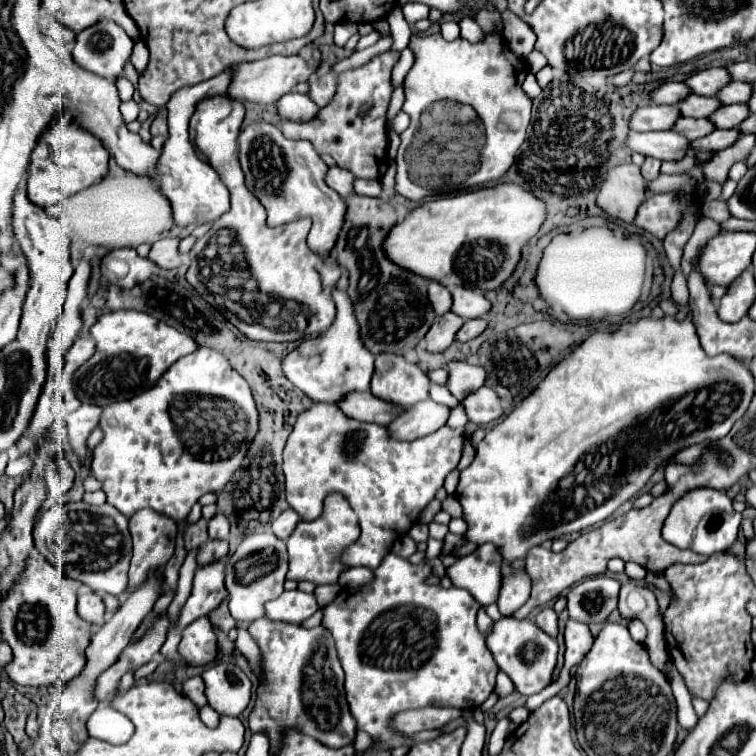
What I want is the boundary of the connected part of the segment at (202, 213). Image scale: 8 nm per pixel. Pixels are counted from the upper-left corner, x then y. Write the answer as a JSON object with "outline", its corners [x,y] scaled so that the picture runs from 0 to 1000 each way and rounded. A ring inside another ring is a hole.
{"outline":[[[295,94],[274,107],[266,107],[253,115],[237,118],[229,128],[226,136],[221,136],[224,147],[224,181],[213,197],[213,208],[205,218],[202,231],[210,237],[210,247],[216,258],[226,266],[229,274],[229,292],[237,300],[250,300],[250,298],[266,298],[266,295],[282,295],[287,287],[292,287],[298,279],[303,279],[303,253],[292,242],[290,231],[282,226],[282,221],[274,213],[261,210],[255,192],[250,189],[250,157],[258,147],[258,139],[271,131],[282,128],[290,123],[298,123],[303,110],[308,104],[306,94]]]}

